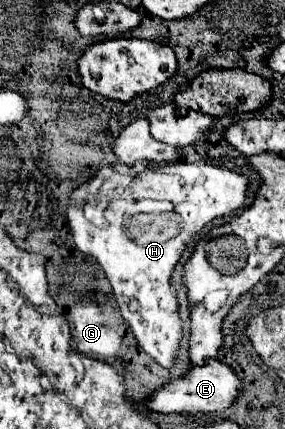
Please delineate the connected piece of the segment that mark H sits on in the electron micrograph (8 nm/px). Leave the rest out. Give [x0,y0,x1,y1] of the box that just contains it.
[65,162,249,368]

